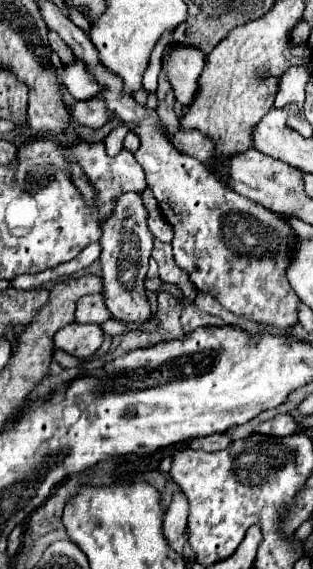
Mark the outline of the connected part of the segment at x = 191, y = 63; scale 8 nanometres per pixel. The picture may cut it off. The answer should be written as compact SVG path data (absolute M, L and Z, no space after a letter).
M170 45L162 53L162 71L166 73L174 97L188 107L194 99L196 85L198 85L198 73L202 73L202 65L206 63L206 55L202 49L194 49L190 45Z

